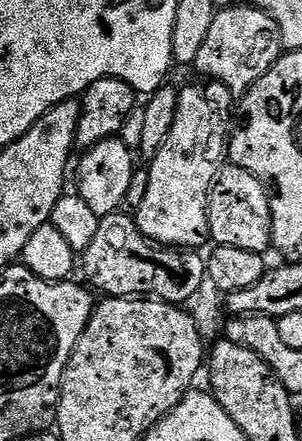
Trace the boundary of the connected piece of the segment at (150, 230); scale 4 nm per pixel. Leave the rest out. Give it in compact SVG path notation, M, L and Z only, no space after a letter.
M200 80L197 86L188 86L185 90L181 89L178 93L178 108L174 116L174 128L170 128L170 136L166 136L166 144L151 159L152 167L148 170L148 183L144 186L144 195L140 198L140 207L134 211L136 226L153 244L159 244L169 248L183 248L186 250L196 250L203 242L209 241L208 236L208 194L212 191L213 184L220 174L221 168L226 164L226 151L230 141L230 125L228 126L227 114L234 110L234 95L232 95L224 85L215 80Z

